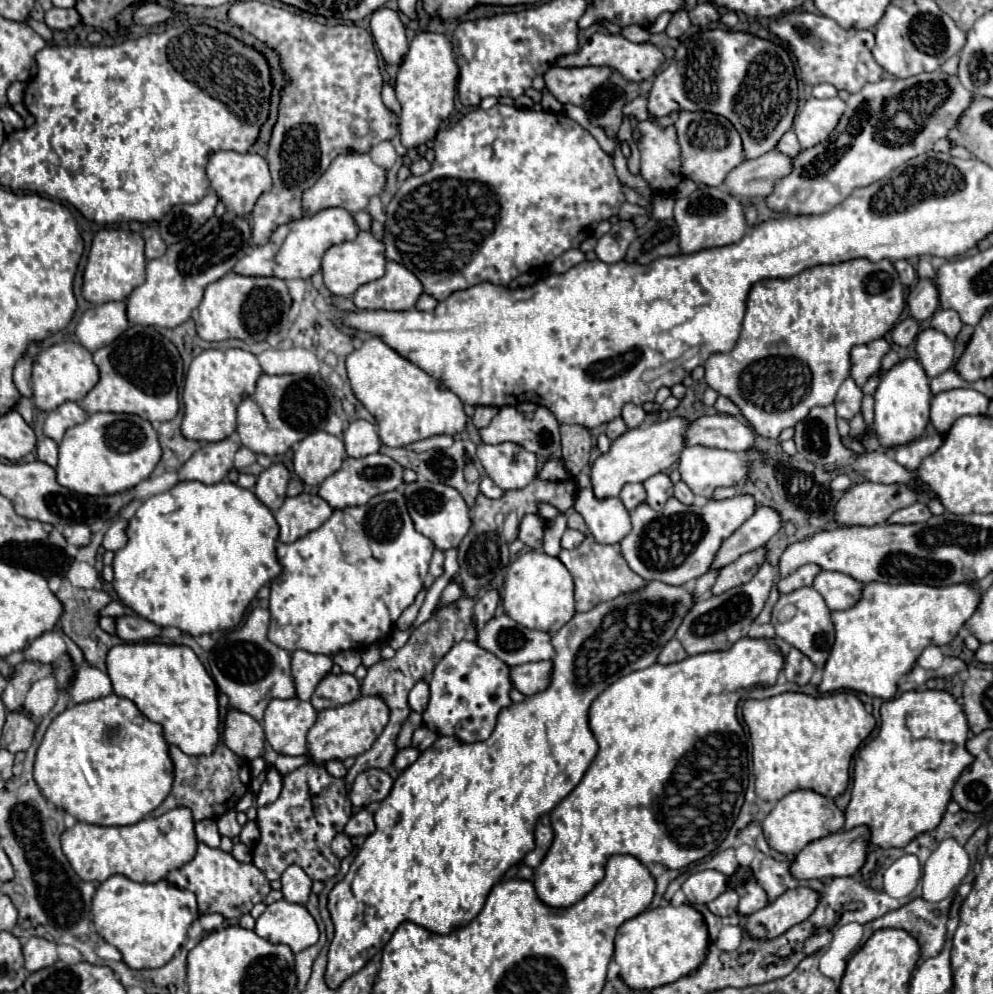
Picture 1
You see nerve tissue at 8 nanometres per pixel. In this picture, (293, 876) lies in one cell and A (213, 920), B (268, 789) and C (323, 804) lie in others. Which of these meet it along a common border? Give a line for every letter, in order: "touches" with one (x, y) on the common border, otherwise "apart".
A: apart
B: apart
C: touches (302, 870)

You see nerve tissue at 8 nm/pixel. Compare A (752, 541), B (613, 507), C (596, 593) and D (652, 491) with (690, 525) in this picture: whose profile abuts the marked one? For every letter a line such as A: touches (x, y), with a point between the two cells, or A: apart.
A: touches (732, 534)
B: touches (631, 527)
C: touches (629, 566)
D: touches (655, 508)

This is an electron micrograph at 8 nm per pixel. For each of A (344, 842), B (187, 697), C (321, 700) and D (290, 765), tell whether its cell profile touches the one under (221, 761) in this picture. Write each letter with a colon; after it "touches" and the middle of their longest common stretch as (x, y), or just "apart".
A: apart
B: touches (195, 755)
C: apart
D: apart

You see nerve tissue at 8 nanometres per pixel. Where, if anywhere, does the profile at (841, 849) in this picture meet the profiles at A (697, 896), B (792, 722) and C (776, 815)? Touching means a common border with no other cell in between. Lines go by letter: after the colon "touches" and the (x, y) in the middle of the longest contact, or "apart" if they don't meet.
A: apart
B: apart
C: touches (816, 839)

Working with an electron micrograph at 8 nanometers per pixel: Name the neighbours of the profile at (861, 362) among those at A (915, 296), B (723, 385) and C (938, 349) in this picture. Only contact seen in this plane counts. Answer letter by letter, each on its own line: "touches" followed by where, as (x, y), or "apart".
A: apart
B: touches (858, 345)
C: apart

